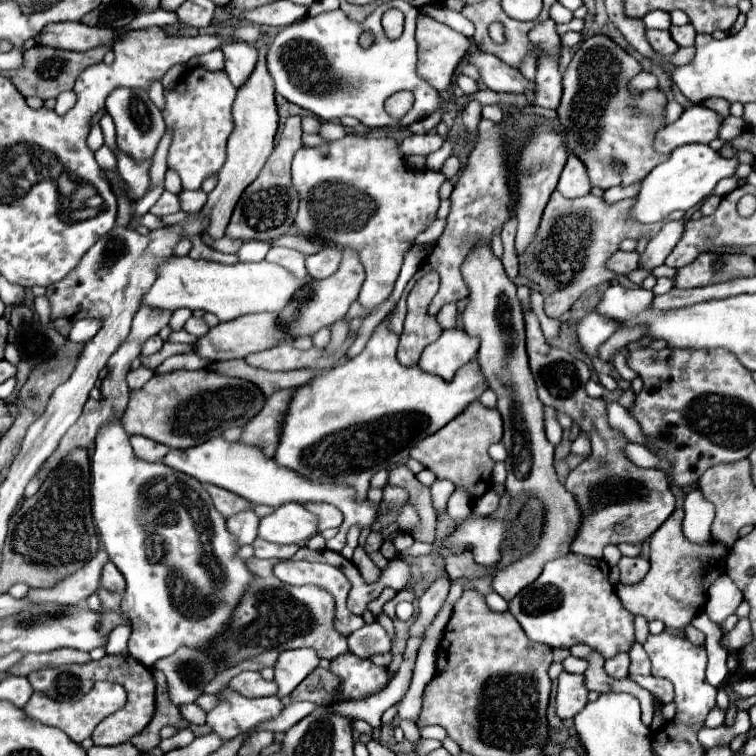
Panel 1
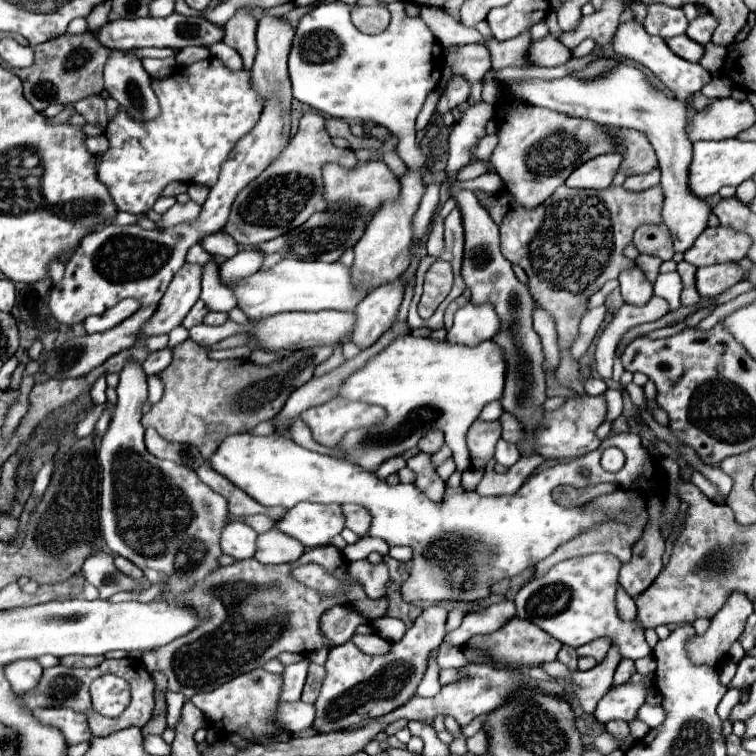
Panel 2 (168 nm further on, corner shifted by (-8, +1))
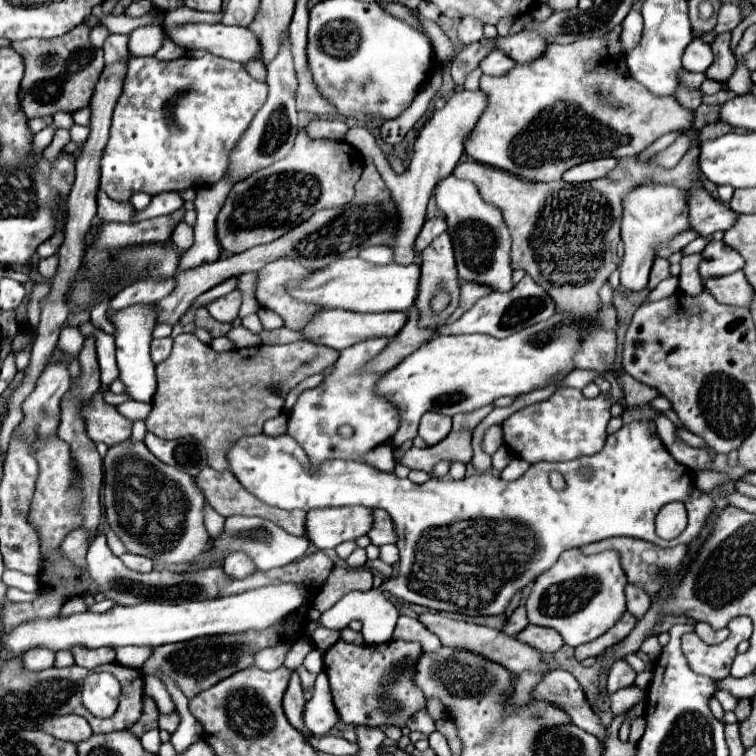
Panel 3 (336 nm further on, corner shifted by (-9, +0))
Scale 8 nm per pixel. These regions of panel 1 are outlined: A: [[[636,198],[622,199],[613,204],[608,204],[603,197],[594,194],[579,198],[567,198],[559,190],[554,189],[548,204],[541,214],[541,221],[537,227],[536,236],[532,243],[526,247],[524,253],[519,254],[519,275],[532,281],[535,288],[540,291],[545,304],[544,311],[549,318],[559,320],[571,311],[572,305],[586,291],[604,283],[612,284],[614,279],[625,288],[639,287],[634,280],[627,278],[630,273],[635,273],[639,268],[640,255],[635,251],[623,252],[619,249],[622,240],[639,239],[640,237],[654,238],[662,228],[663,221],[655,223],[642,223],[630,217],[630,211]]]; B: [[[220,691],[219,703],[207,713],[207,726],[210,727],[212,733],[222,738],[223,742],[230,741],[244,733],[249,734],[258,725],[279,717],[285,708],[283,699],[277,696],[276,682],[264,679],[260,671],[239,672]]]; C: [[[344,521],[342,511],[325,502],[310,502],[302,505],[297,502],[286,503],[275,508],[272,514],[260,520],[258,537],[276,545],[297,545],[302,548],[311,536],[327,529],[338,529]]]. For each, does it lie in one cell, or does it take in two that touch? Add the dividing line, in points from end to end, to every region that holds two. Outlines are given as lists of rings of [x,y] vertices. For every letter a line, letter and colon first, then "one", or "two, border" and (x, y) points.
A: two, border (619, 249), (607, 260), (606, 265), (616, 273), (626, 275)
B: two, border (226, 687), (245, 696), (276, 695)
C: two, border (305, 505), (318, 519), (319, 531)

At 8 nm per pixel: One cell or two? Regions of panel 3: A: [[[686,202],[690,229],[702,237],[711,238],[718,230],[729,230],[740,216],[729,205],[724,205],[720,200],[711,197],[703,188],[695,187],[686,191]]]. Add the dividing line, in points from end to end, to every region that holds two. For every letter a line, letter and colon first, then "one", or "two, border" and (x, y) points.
A: one

